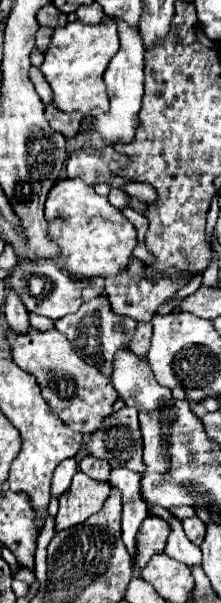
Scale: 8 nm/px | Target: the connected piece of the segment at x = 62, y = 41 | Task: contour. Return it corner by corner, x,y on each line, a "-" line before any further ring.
76,20
66,24
64,28
54,28
48,50
44,52
44,62
40,64
40,70
52,88
52,104
58,110
82,112
84,116
90,116
94,110
108,112
108,94
106,94
106,84
102,76
104,76
104,70
108,68
108,62
116,54
116,50
118,50
118,30
114,20
104,20
96,26
84,26
80,20

